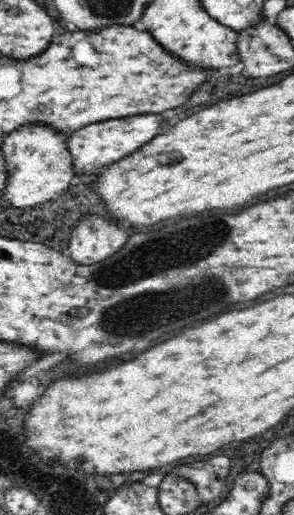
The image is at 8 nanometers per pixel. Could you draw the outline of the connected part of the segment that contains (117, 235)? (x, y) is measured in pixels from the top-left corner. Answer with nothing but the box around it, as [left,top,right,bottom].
[69,216,128,264]

